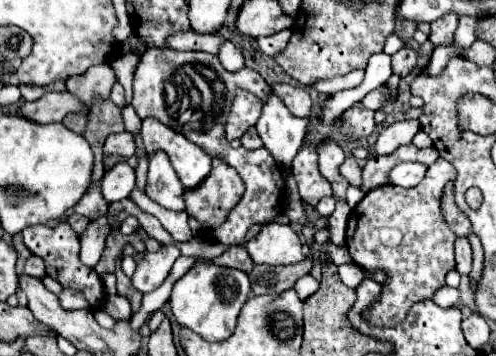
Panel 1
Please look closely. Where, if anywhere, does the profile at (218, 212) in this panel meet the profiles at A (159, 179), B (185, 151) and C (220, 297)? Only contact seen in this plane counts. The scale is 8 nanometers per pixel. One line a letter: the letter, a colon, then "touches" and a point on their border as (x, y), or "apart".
A: touches (184, 201)
B: touches (204, 180)
C: apart

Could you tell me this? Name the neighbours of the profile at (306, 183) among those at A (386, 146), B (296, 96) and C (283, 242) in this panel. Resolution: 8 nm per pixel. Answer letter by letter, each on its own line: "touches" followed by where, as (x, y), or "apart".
A: apart
B: apart
C: apart

